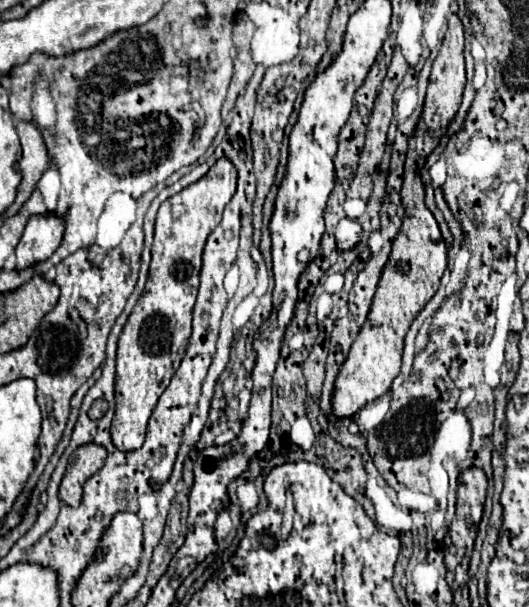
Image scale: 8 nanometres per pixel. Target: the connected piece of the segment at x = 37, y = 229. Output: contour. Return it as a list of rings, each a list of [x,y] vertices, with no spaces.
[[[36,214],[30,216],[24,228],[24,234],[16,246],[18,264],[16,270],[22,270],[30,264],[42,262],[60,246],[60,240],[64,236],[64,218],[58,214],[48,216]]]

